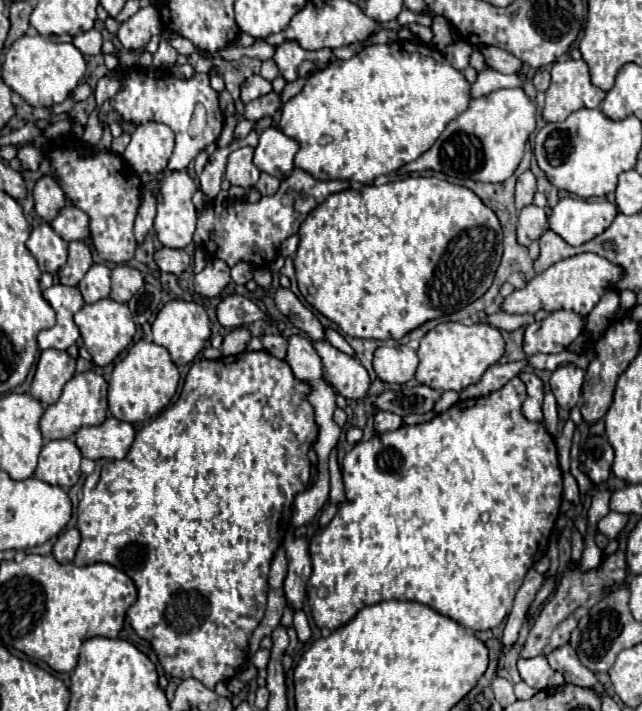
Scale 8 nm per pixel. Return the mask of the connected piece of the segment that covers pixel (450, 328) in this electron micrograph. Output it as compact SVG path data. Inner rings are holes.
M439 323L431 329L419 345L419 367L415 379L437 391L461 391L481 381L483 373L495 365L505 353L505 341L497 327L487 323Z

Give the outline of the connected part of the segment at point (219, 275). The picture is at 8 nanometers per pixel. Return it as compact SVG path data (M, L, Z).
M213 259L207 263L207 267L195 275L195 293L203 297L217 297L231 281L227 263L221 263L221 259Z

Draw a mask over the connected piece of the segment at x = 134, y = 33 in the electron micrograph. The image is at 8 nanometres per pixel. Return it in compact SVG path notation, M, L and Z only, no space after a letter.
M147 5L143 9L139 9L131 19L121 23L117 37L123 45L123 49L137 51L149 43L151 35L157 33L159 27L161 27L161 21L159 21L157 9L153 5Z

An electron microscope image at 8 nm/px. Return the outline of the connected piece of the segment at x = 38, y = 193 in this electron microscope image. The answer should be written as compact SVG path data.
M41 177L33 189L35 211L45 221L53 221L65 207L65 193L53 177Z

